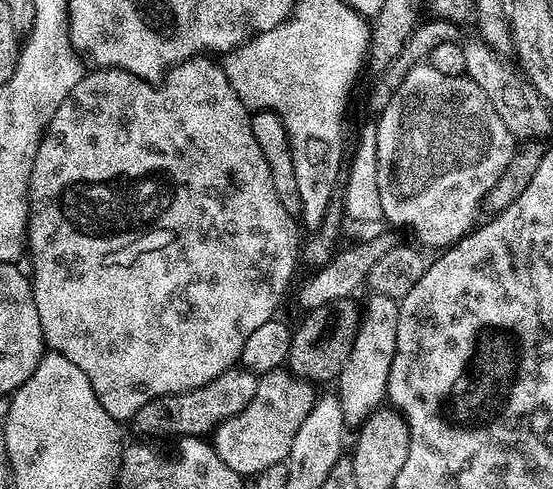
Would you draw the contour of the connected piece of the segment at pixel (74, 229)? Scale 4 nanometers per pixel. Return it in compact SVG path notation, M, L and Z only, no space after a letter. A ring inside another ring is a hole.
M187 61L178 64L177 67L171 67L162 76L161 80L155 83L149 79L141 79L138 75L122 71L118 67L90 69L83 74L82 80L76 85L76 89L72 89L72 93L68 93L68 97L60 105L60 109L56 109L56 113L50 118L49 125L42 132L42 139L38 143L38 148L34 150L28 180L28 255L30 251L31 268L29 267L29 270L32 272L30 288L36 301L36 313L40 315L42 338L45 346L53 354L68 357L68 361L72 361L72 365L76 365L76 369L80 369L80 373L84 373L84 377L88 377L100 405L104 405L106 412L115 421L133 420L135 413L143 410L147 403L167 395L181 395L184 391L203 387L211 383L216 377L220 377L220 373L231 370L242 358L244 341L248 341L248 337L253 331L260 329L260 325L264 325L269 319L275 318L274 298L278 295L278 287L285 285L294 269L294 235L290 232L290 217L278 201L279 196L268 182L267 176L260 166L260 159L256 154L256 142L250 133L247 112L238 105L230 108L231 100L227 99L221 99L214 92L214 87L210 84L209 73L198 64L198 61Z

